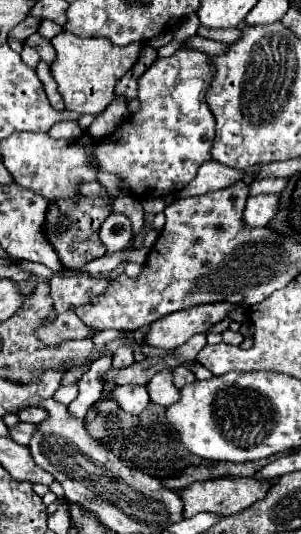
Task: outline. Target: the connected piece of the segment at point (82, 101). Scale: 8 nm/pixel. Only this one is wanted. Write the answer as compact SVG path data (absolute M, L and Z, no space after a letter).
M69 31L55 35L51 39L51 45L55 49L51 75L57 83L57 91L65 101L65 109L77 111L81 115L83 113L97 115L109 105L109 101L115 97L113 89L117 79L121 79L133 67L141 51L139 43L119 47L107 39L83 39L83 37L75 37Z

